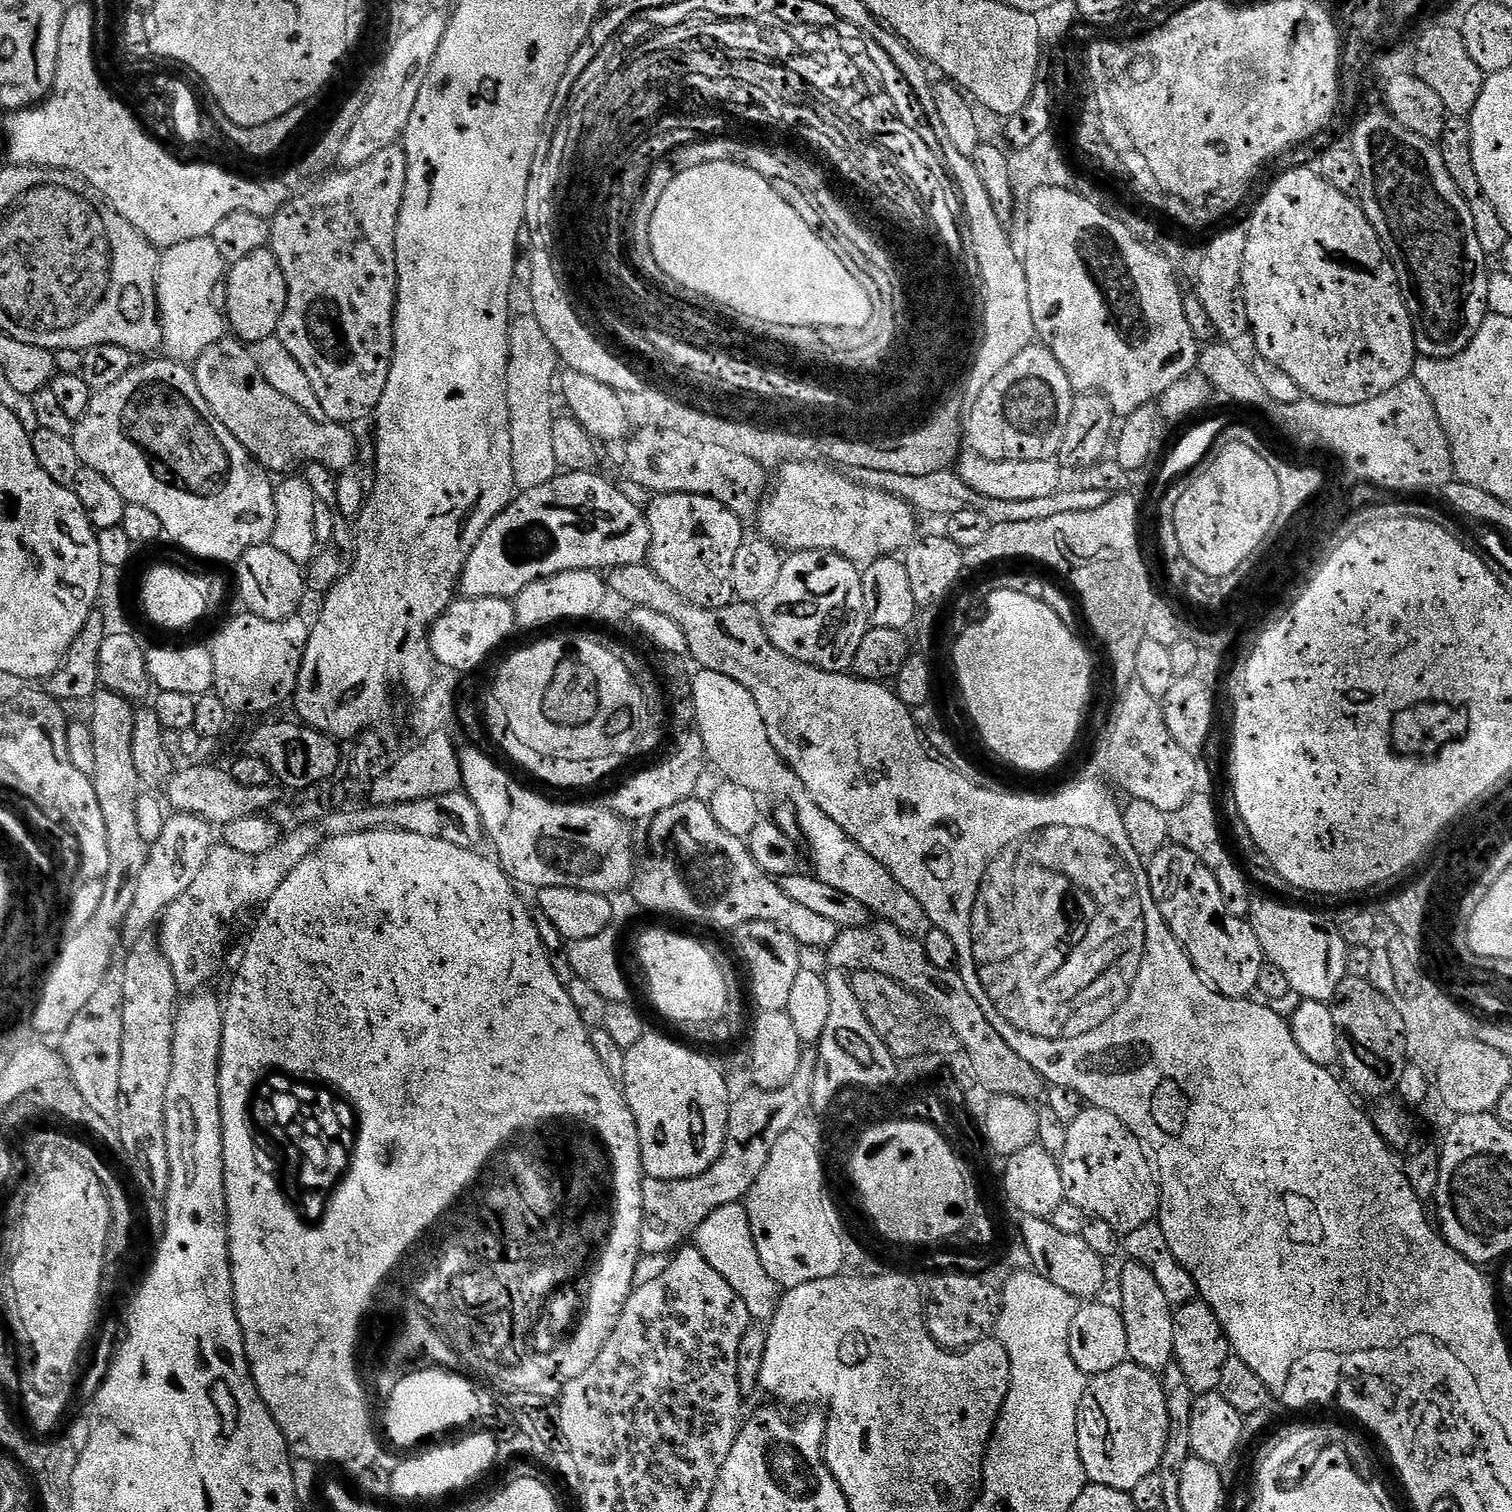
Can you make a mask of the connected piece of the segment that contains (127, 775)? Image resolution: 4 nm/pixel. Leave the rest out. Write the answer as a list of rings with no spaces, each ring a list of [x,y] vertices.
[[[100,690],[90,701],[97,774],[94,779],[98,802],[102,802],[102,814],[106,817],[106,834],[110,842],[110,857],[116,856],[116,864],[142,864],[147,866],[149,844],[138,830],[138,800],[142,785],[138,778],[138,766],[134,766],[134,732],[137,709],[133,701],[116,692]]]

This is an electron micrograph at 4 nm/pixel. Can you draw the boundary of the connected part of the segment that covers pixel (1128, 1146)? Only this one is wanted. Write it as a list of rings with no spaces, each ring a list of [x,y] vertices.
[[[1085,1107],[1080,1117],[1067,1125],[1066,1154],[1060,1161],[1060,1173],[1067,1203],[1081,1208],[1085,1217],[1110,1222],[1121,1234],[1131,1234],[1134,1230],[1151,1225],[1157,1219],[1160,1186],[1153,1161],[1138,1137],[1106,1110]]]

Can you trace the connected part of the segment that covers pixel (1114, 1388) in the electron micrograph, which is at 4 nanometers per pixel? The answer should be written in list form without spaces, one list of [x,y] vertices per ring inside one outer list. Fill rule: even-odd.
[[[1133,1362],[1122,1363],[1110,1370],[1108,1378],[1094,1380],[1098,1398],[1104,1406],[1104,1416],[1108,1416],[1108,1428],[1112,1428],[1112,1432],[1108,1432],[1108,1448],[1112,1448],[1112,1452],[1104,1452],[1104,1456],[1088,1456],[1088,1460],[1104,1460],[1104,1464],[1108,1464],[1108,1468],[1092,1472],[1091,1476],[1096,1476],[1093,1484],[1104,1480],[1102,1486],[1131,1493],[1147,1475],[1160,1468],[1168,1442],[1165,1437],[1166,1405],[1170,1401],[1160,1380],[1157,1373]],[[1112,1464],[1116,1464],[1116,1468],[1112,1468]]]

